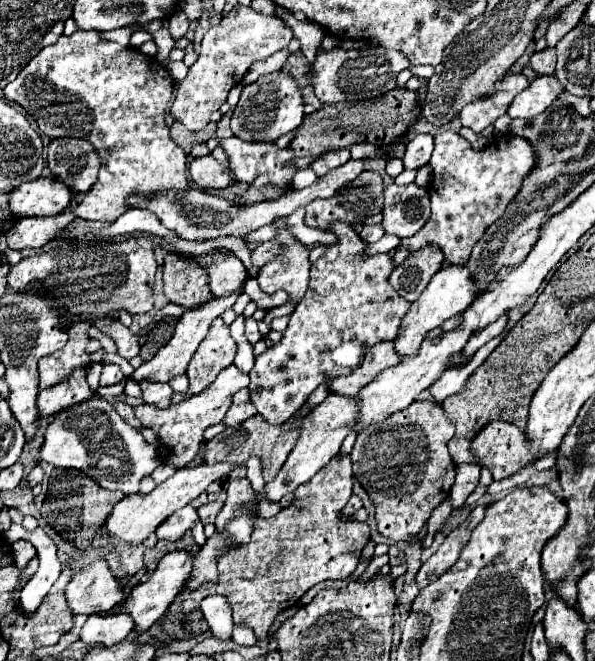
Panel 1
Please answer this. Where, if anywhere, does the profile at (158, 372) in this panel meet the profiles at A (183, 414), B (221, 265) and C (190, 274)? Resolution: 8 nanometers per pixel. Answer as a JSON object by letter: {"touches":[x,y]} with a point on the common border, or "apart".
{"A":"apart","B":{"touches":[223,296]},"C":{"touches":[200,305]}}

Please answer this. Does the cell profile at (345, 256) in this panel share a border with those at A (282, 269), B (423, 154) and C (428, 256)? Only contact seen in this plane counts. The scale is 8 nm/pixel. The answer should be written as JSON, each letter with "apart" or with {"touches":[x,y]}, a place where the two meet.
{"A":{"touches":[309,275]},"B":"apart","C":{"touches":[395,289]}}

